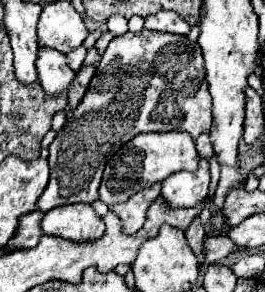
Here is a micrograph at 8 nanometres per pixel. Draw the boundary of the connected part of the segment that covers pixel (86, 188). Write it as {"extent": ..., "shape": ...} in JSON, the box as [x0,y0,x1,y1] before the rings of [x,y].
{"extent":[37,29,211,211],"shape":[[[149,29],[115,37],[97,65],[87,95],[67,121],[69,125],[65,123],[49,145],[51,179],[37,203],[41,211],[71,203],[95,203],[107,161],[139,133],[187,131],[197,139],[209,131],[211,95],[199,43]]]}

